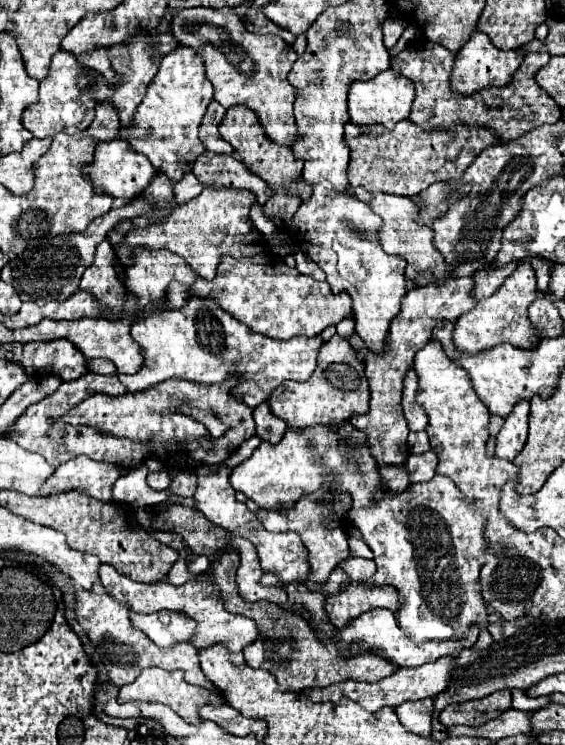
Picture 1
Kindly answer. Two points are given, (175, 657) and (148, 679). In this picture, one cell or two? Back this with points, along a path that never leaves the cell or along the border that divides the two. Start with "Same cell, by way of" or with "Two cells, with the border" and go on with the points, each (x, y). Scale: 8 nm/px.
Two cells, with the border (120, 688), (135, 681), (138, 674), (147, 667), (160, 667), (167, 671), (182, 669), (187, 683), (209, 689), (214, 689), (215, 687)

